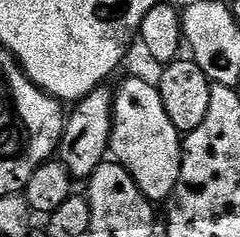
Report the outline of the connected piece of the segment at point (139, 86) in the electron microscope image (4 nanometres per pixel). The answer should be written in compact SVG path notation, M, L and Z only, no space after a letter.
M130 77L122 86L117 87L114 96L114 126L110 136L110 153L113 160L123 165L132 175L136 187L152 203L169 202L174 193L176 183L180 179L182 166L182 143L178 129L172 127L172 119L168 119L168 111L164 111L164 99L160 99L157 84L153 80L145 81L142 77Z

